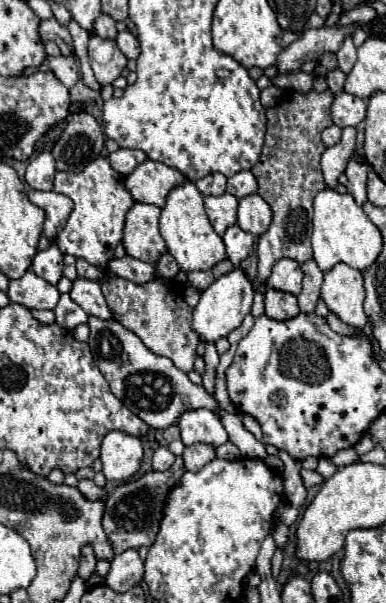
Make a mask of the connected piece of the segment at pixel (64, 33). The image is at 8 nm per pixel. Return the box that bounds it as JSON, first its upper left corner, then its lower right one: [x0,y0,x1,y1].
[37,17,73,53]

